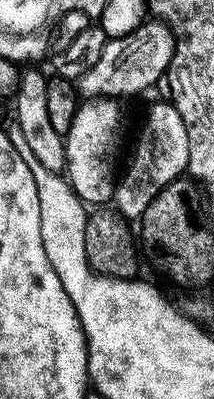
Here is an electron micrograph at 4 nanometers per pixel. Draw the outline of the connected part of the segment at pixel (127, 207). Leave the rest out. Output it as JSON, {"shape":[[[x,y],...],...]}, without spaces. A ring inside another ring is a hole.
{"shape":[[[165,102],[156,104],[148,112],[140,133],[136,136],[136,145],[132,148],[132,161],[124,173],[119,173],[114,184],[114,207],[125,218],[143,216],[146,206],[167,184],[173,184],[188,172],[190,158],[190,138],[186,138],[186,126],[178,114],[175,104]]]}

